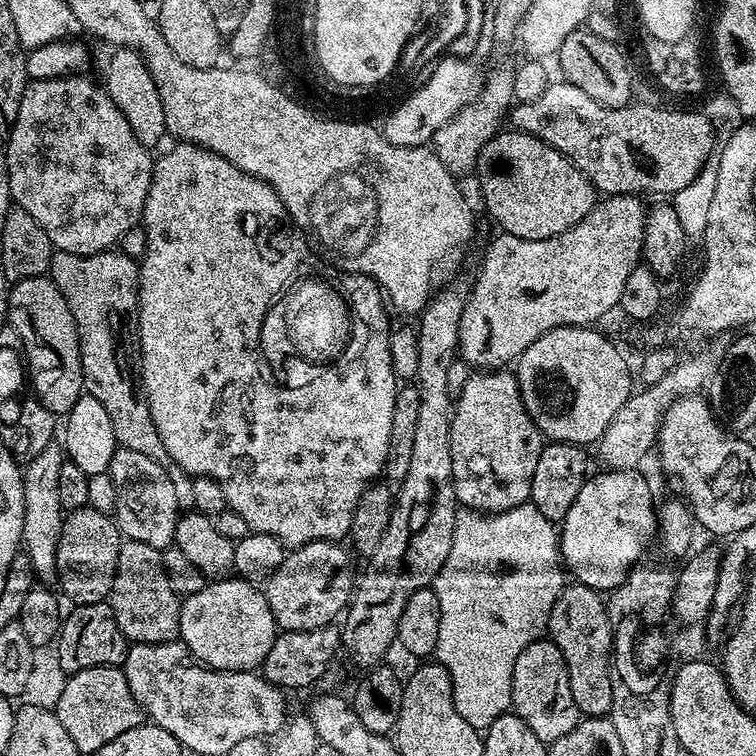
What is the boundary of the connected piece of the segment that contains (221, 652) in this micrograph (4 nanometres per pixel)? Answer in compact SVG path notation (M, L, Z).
M229 578L205 583L198 594L183 597L180 605L179 639L201 664L210 668L255 669L263 665L277 635L276 619L270 614L263 591L247 580Z

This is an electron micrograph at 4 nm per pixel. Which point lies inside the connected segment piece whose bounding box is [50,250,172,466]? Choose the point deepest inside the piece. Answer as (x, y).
(101, 289)

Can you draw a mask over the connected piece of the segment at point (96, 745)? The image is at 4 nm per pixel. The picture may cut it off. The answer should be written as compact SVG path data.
M119 667L91 668L71 673L54 711L58 722L66 726L66 734L74 738L74 746L78 746L82 754L90 754L106 746L106 742L126 734L126 730L142 722L142 709L136 703L134 694L130 694L130 686Z

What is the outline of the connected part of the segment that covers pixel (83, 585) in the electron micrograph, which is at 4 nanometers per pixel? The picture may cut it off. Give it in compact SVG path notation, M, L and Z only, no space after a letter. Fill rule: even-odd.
M91 506L87 508L79 508L73 512L67 513L64 517L64 525L60 531L58 538L58 546L56 547L56 578L55 583L60 584L59 591L64 591L63 599L65 601L73 600L73 605L82 604L103 604L112 595L112 587L114 586L114 574L118 566L118 554L122 537L120 529L116 527L116 521L107 512L99 512Z

